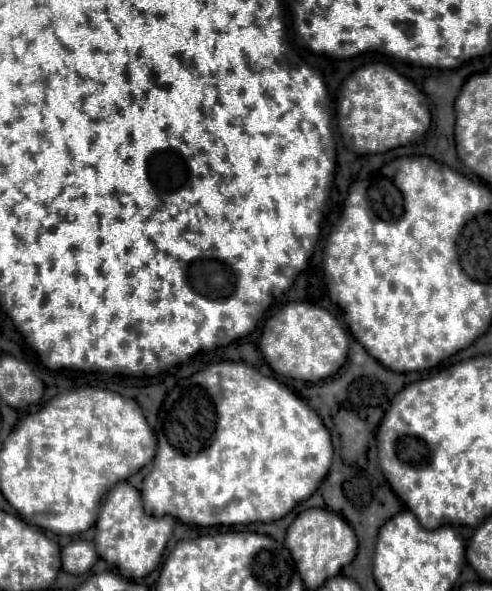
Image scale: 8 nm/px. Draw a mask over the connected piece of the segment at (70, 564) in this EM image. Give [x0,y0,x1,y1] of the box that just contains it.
[62,540,98,574]

